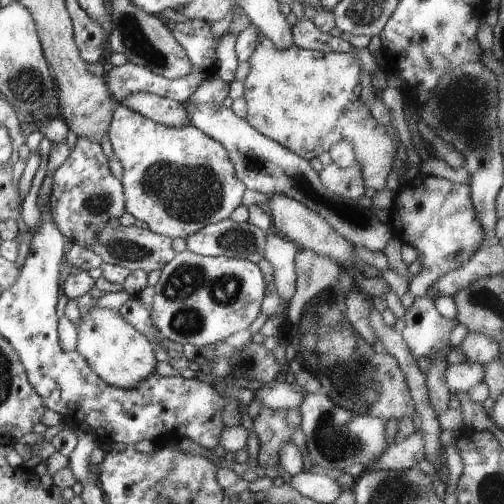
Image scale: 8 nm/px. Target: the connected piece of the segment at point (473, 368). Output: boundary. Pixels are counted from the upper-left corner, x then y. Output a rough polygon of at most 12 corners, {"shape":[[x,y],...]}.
{"shape":[[479,362],[448,365],[445,381],[454,393],[468,393],[483,382]]}

